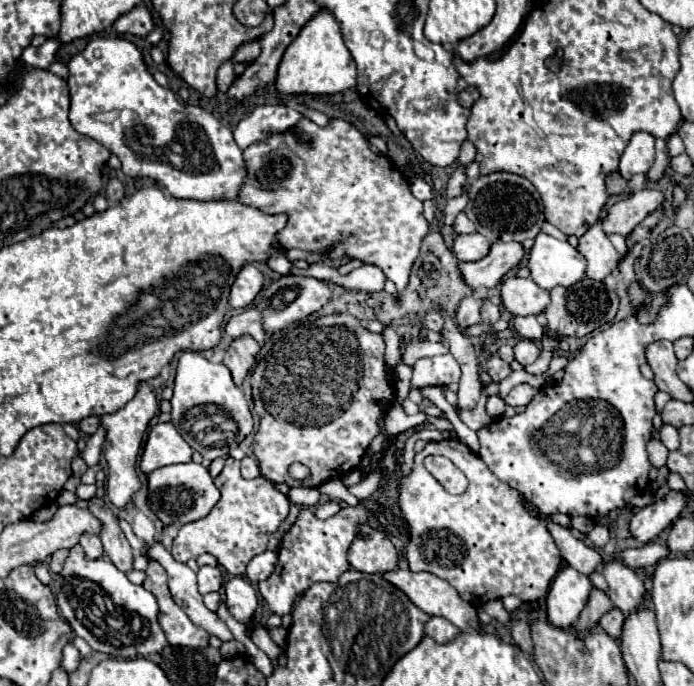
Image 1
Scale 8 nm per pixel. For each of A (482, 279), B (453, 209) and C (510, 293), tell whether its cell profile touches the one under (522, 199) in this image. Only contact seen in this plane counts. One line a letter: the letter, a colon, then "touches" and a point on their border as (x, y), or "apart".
A: touches (507, 241)
B: touches (467, 197)
C: apart

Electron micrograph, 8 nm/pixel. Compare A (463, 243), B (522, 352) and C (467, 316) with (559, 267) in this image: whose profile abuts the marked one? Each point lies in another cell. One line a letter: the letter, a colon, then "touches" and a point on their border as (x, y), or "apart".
A: apart
B: apart
C: apart

